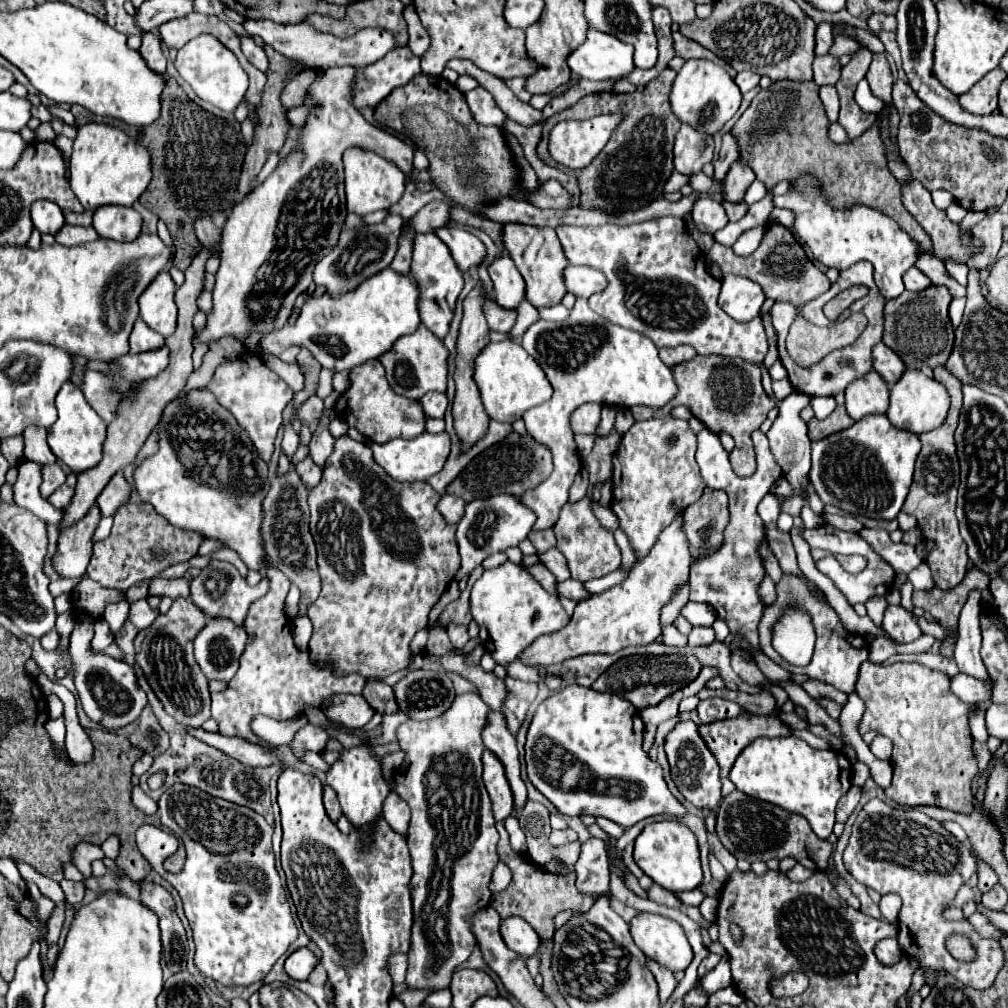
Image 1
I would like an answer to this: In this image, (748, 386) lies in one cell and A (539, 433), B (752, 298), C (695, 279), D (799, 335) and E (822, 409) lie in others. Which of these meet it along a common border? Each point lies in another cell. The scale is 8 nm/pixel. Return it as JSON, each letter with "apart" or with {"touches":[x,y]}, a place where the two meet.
{"A":{"touches":[668,402]},"B":"apart","C":{"touches":[729,357]},"D":"apart","E":"apart"}

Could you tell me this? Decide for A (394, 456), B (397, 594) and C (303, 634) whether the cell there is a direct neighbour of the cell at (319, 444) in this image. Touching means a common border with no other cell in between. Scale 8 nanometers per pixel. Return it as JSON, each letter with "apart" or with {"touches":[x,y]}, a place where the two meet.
{"A":"apart","B":{"touches":[330,454]},"C":"apart"}

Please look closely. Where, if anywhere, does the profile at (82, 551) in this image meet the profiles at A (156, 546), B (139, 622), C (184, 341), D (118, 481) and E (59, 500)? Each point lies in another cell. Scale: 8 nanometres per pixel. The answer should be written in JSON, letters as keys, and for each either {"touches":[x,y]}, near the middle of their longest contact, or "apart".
{"A":{"touches":[89,559]},"B":"apart","C":{"touches":[80,518]},"D":{"touches":[99,509]},"E":"apart"}

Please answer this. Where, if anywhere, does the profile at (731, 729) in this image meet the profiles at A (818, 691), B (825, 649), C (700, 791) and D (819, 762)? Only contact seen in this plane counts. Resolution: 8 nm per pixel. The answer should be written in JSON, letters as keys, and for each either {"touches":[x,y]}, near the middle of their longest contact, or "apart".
{"A":"apart","B":"apart","C":{"touches":[710,751]},"D":{"touches":[751,742]}}

